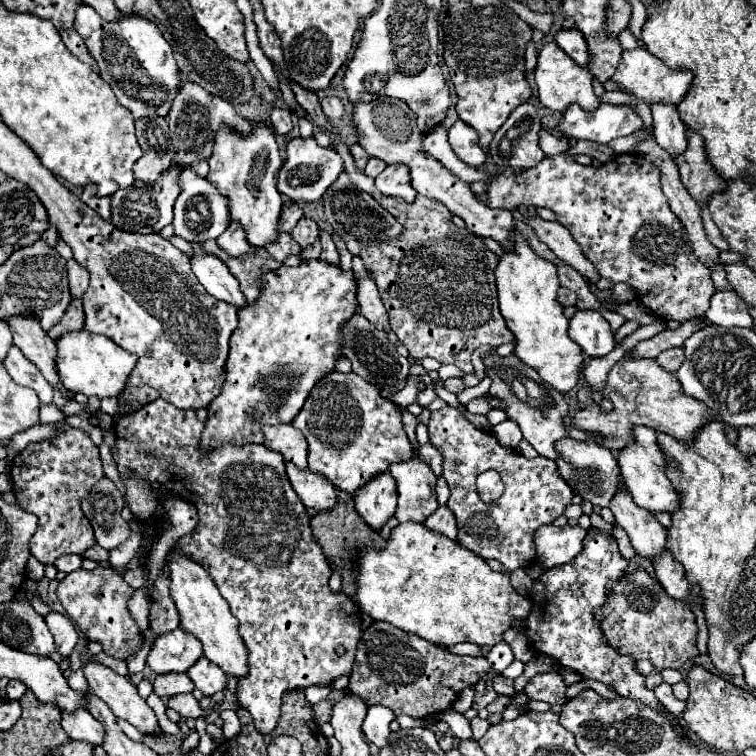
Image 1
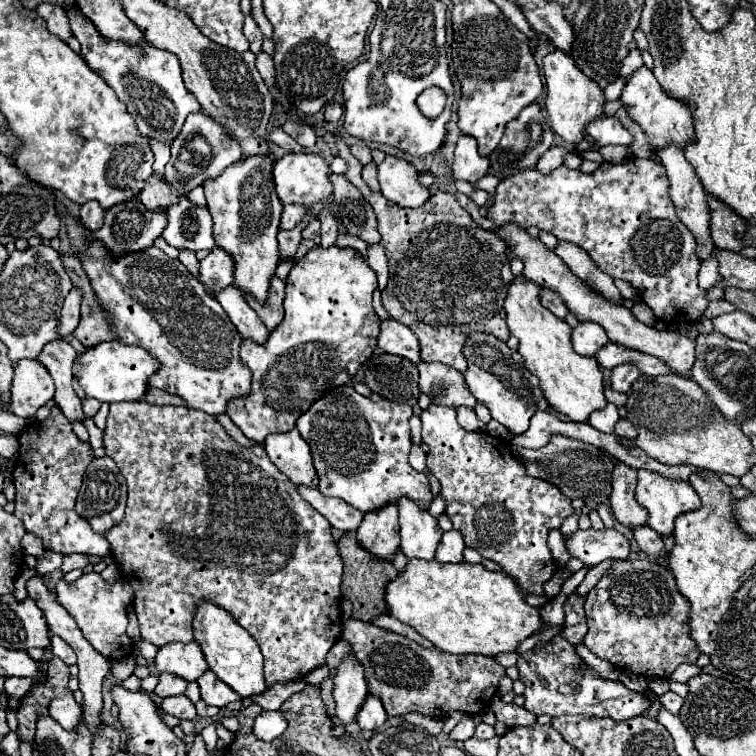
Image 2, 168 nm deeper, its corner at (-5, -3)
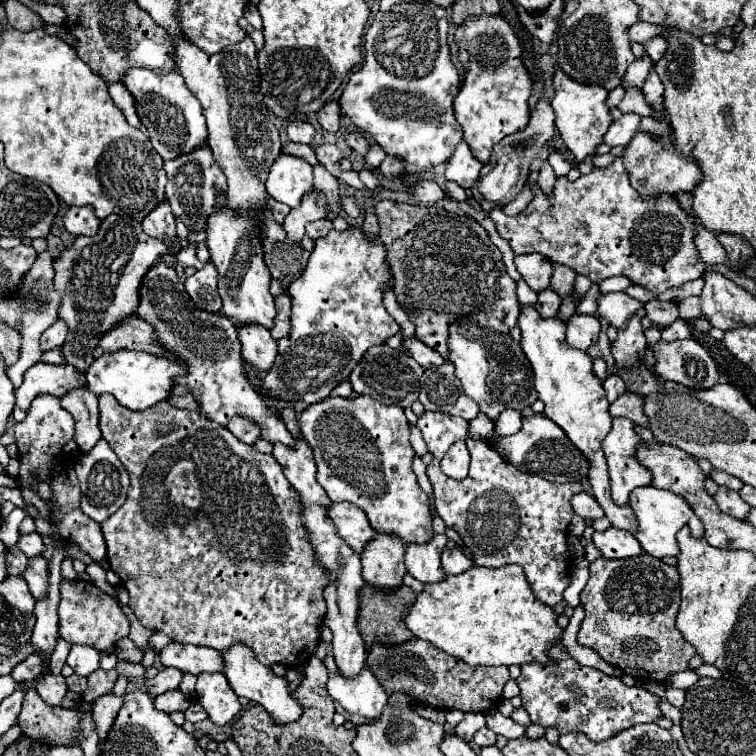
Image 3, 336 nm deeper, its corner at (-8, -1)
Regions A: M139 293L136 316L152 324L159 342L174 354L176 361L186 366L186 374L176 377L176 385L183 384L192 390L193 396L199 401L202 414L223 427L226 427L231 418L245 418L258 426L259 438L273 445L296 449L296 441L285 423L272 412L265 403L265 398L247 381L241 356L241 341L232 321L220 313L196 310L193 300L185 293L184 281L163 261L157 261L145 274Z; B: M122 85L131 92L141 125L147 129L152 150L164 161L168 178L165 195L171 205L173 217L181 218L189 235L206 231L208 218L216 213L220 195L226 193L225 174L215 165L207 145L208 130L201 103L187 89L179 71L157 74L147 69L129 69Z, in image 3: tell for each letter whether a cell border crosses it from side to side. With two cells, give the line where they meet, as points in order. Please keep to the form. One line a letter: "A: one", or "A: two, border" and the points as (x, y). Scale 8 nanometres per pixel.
A: one
B: two, border (206, 145), (189, 153), (183, 153), (171, 160), (164, 161)

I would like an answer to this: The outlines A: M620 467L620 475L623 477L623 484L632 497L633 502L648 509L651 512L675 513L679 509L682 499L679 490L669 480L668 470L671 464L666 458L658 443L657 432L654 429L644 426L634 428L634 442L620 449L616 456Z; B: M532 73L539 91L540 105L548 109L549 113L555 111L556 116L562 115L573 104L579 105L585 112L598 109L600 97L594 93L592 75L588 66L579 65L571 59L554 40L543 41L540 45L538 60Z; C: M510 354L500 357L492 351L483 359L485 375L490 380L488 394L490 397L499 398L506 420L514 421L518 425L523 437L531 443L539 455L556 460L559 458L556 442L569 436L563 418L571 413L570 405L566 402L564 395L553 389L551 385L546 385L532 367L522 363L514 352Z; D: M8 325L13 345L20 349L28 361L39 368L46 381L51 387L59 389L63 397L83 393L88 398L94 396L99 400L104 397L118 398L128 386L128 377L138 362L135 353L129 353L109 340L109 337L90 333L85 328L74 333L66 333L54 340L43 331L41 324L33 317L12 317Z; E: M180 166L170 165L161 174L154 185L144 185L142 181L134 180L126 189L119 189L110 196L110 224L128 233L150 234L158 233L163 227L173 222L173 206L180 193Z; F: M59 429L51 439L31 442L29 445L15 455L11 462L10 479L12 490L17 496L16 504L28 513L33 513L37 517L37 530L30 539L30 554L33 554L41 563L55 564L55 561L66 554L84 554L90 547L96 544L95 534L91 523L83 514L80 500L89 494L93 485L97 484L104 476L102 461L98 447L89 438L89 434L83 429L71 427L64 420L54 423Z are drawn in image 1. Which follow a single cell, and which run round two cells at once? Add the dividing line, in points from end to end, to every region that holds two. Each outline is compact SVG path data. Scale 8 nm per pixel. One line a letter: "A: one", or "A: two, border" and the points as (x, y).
A: one
B: one
C: one
D: two, border (56, 340), (55, 362), (57, 376), (71, 394)
E: one
F: one

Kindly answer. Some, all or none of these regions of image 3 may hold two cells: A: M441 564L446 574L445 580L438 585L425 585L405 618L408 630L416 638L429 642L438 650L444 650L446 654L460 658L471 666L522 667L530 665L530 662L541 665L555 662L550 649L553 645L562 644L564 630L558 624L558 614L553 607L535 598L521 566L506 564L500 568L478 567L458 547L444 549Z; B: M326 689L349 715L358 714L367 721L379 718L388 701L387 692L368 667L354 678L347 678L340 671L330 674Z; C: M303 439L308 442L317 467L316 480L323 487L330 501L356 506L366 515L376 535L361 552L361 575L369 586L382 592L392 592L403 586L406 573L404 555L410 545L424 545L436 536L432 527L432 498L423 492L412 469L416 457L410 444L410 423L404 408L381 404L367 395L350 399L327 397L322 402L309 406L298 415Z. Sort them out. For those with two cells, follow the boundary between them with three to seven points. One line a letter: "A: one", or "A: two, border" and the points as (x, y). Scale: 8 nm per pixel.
A: two, border (474, 565), (463, 573), (448, 574), (446, 576)
B: one
C: two, border (376, 533), (383, 532), (387, 535), (395, 536), (406, 546)

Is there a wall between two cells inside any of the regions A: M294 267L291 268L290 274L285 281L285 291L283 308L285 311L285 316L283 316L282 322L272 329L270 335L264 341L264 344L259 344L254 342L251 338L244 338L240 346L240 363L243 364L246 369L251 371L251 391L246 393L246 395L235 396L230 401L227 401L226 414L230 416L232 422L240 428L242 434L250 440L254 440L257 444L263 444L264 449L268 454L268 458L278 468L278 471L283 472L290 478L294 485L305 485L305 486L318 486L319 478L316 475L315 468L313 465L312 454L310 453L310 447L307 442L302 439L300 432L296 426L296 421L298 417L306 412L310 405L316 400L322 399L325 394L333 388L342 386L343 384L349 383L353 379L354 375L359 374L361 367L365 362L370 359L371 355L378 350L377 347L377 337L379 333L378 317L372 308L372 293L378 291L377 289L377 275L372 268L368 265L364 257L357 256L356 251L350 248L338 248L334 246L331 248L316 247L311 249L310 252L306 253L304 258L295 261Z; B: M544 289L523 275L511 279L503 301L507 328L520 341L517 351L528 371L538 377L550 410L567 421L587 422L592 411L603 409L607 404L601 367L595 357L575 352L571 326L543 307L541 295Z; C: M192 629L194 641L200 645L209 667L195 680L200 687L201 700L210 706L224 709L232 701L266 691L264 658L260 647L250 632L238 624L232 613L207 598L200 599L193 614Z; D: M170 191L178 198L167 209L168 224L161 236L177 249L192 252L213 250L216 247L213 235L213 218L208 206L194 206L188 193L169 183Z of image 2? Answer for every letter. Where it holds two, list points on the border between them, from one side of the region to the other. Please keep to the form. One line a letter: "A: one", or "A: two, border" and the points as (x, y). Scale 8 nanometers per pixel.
A: two, border (294, 427), (288, 431), (271, 433), (263, 443)
B: one
C: two, border (209, 668), (225, 682), (241, 698)
D: one

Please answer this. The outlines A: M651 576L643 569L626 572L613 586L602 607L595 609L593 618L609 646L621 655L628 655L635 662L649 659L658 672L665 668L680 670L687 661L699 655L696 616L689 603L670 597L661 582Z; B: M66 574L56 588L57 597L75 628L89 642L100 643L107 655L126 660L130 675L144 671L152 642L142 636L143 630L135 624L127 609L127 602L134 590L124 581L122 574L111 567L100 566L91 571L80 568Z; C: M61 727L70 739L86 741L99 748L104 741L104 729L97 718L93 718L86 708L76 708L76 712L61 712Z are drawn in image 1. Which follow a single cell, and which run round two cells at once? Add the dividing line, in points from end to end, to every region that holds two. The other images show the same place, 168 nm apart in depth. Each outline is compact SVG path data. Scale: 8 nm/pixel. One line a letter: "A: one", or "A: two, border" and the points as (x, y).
A: one
B: two, border (142, 636), (141, 644), (137, 651), (125, 659)
C: one

